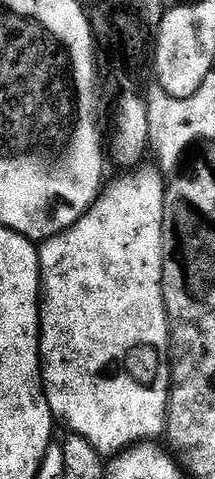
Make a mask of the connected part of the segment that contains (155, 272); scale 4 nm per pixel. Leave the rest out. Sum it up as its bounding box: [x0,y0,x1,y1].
[38,169,171,457]

